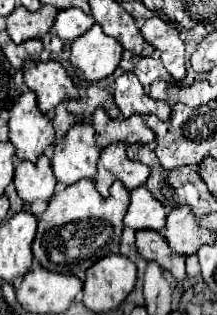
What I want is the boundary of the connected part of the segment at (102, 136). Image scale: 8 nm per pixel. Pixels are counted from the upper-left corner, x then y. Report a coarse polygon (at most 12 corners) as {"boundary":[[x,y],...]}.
{"boundary":[[96,109],[92,123],[104,149],[116,141],[148,145],[144,117],[110,119]]}

